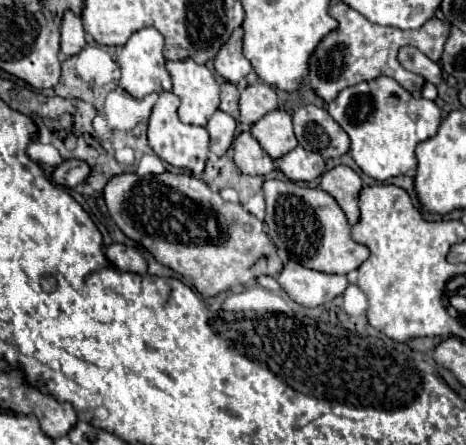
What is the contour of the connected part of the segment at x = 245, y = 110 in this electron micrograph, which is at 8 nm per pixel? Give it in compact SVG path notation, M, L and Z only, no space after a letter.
M266 83L248 85L240 95L240 121L254 125L258 119L274 111L276 107L278 101L272 87L268 87Z

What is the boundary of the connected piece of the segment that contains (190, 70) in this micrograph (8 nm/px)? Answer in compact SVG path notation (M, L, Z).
M192 59L166 61L166 69L172 77L172 91L180 97L180 121L206 127L220 105L220 85L210 69Z

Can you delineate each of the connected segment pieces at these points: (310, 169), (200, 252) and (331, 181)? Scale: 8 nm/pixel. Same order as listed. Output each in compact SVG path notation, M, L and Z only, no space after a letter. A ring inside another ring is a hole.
M300 145L294 151L280 157L276 165L290 181L304 181L304 183L318 179L326 169L322 155L304 151Z
M116 175L108 181L104 189L104 199L112 221L124 231L124 235L148 249L158 263L170 267L184 277L190 277L196 291L204 297L216 297L222 291L244 287L250 281L256 281L256 277L260 275L276 277L284 267L274 243L270 243L270 237L264 231L264 223L244 211L240 203L224 201L220 193L214 193L204 181L192 175Z
M334 167L322 175L320 187L330 193L348 217L348 223L358 223L358 195L362 191L362 179L350 167Z

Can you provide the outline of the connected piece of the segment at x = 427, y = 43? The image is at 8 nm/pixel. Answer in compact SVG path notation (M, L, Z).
M338 3L330 7L330 15L338 21L338 29L332 31L314 51L310 59L310 71L306 77L306 85L310 85L316 95L320 95L326 103L336 99L336 95L360 81L370 81L380 75L388 75L396 79L404 89L410 93L416 93L422 89L424 79L416 73L410 73L406 69L400 69L398 63L398 49L404 45L420 49L426 57L432 61L440 61L442 57L442 47L450 35L450 25L446 21L440 21L432 17L428 23L424 23L420 29L414 31L402 31L396 27L382 27L376 23L370 23L364 15L348 7L346 3Z

